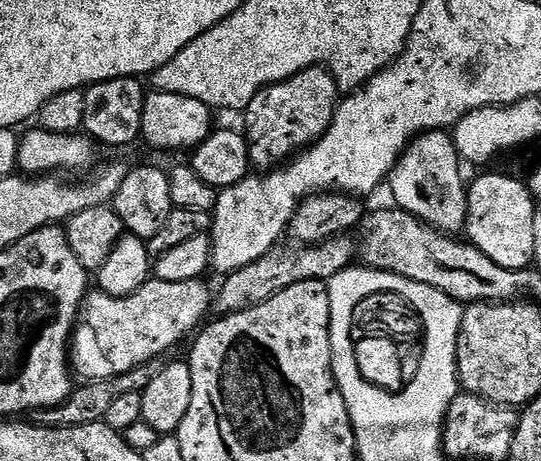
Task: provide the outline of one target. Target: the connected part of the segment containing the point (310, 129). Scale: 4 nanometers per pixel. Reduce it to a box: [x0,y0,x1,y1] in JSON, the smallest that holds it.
[244,66,340,172]

